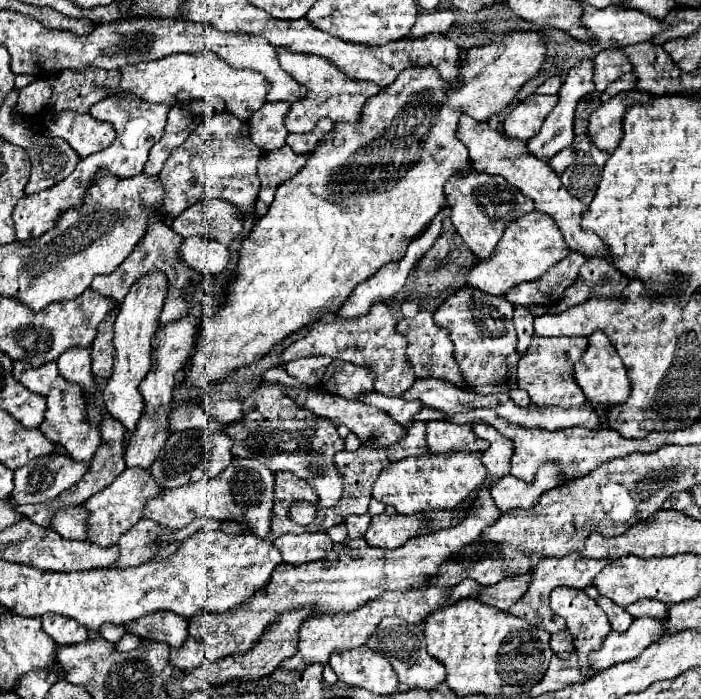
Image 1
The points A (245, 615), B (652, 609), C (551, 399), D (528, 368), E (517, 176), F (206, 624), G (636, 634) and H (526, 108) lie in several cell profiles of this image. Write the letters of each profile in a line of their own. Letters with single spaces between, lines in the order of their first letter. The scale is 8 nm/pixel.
A F
B
C D
E
G
H

